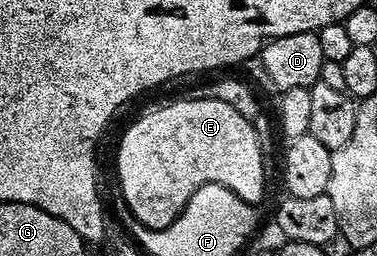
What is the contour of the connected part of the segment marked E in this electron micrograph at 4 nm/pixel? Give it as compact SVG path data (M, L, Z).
M179 98L175 104L166 104L163 108L154 108L151 112L146 112L135 124L130 124L126 128L126 133L122 136L122 141L118 144L118 184L122 187L121 199L125 201L132 215L146 228L164 229L177 219L186 204L192 198L194 192L200 190L208 183L218 183L220 186L227 187L228 190L235 192L244 202L255 206L261 205L262 195L266 192L266 172L262 169L262 144L258 141L258 132L254 129L255 125L249 120L245 120L232 106L227 106L224 102L215 100L188 100Z

